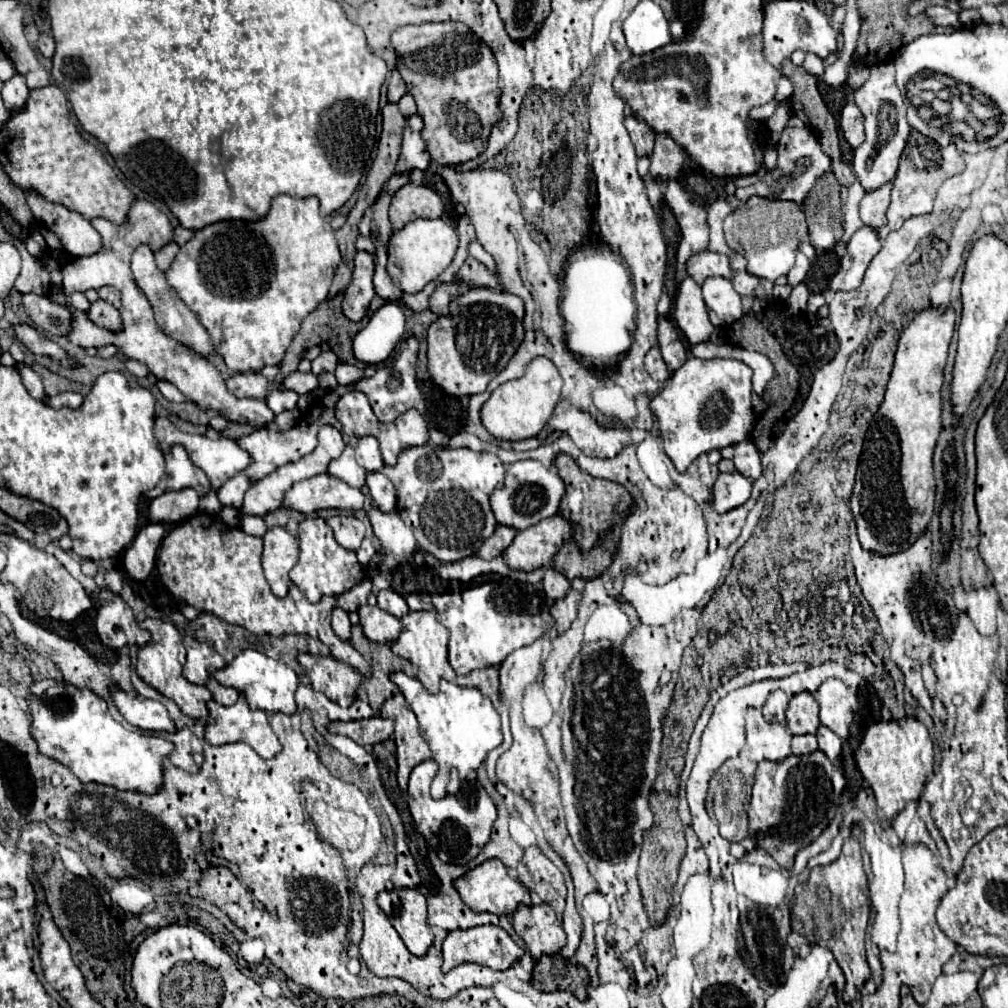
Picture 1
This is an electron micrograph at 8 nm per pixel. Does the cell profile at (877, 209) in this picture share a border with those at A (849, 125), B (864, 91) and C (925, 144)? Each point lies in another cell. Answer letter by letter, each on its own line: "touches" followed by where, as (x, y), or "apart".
A: apart
B: touches (879, 186)
C: touches (889, 203)

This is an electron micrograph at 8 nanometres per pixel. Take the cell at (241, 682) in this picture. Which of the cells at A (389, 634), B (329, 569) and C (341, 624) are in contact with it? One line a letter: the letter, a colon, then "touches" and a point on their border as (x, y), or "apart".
A: apart
B: apart
C: apart

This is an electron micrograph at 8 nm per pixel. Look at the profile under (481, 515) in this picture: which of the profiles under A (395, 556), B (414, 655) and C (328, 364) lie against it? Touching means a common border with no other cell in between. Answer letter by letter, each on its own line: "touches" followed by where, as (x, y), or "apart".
A: touches (408, 528)
B: apart
C: apart

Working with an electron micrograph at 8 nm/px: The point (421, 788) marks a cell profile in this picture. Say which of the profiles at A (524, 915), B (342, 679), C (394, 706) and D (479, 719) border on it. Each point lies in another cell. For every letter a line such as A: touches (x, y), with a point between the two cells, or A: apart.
A: apart
B: apart
C: touches (412, 771)
D: touches (432, 781)

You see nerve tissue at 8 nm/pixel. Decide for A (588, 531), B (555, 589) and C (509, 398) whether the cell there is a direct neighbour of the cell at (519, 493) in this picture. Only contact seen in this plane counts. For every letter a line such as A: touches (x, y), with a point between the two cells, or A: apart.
A: touches (562, 482)
B: apart
C: apart

